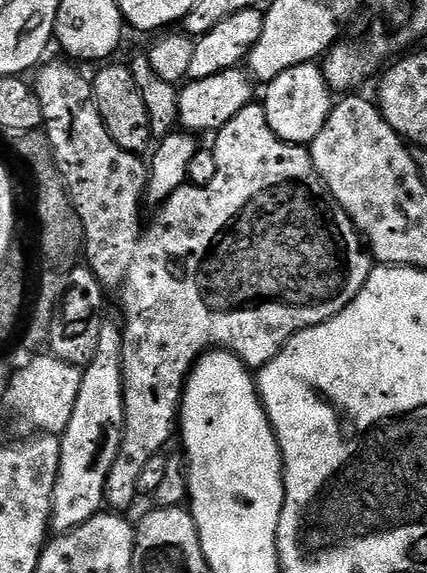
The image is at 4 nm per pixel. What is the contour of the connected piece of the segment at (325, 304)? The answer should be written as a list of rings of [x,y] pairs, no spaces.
[[[52,61],[41,64],[35,70],[34,88],[38,99],[44,104],[44,124],[42,126],[50,139],[52,153],[60,167],[60,174],[64,177],[64,184],[72,197],[74,207],[82,219],[84,228],[84,257],[87,268],[100,280],[105,290],[120,289],[120,309],[124,312],[122,328],[124,342],[122,343],[122,367],[124,368],[124,438],[121,441],[120,453],[110,467],[109,477],[105,483],[104,500],[107,508],[112,511],[128,511],[136,501],[136,488],[140,485],[140,476],[144,468],[160,453],[160,448],[171,439],[172,433],[177,432],[178,418],[180,416],[180,402],[184,400],[184,385],[188,382],[188,374],[197,361],[209,350],[224,350],[236,354],[237,359],[244,362],[253,371],[263,370],[278,355],[278,351],[298,331],[309,329],[315,325],[326,323],[332,317],[338,316],[364,289],[366,279],[374,268],[374,258],[366,248],[360,233],[356,230],[346,211],[334,199],[334,195],[326,187],[326,183],[318,175],[312,162],[312,154],[303,145],[295,145],[283,141],[270,127],[266,119],[263,104],[253,103],[242,107],[230,123],[226,123],[215,134],[216,145],[214,152],[218,159],[218,171],[208,185],[185,184],[170,199],[159,206],[152,226],[145,233],[140,233],[140,201],[146,197],[146,161],[143,156],[122,151],[114,139],[110,139],[110,131],[106,131],[106,123],[102,123],[102,115],[98,111],[96,101],[92,97],[92,83],[86,76],[83,77],[75,64],[64,61]]]

